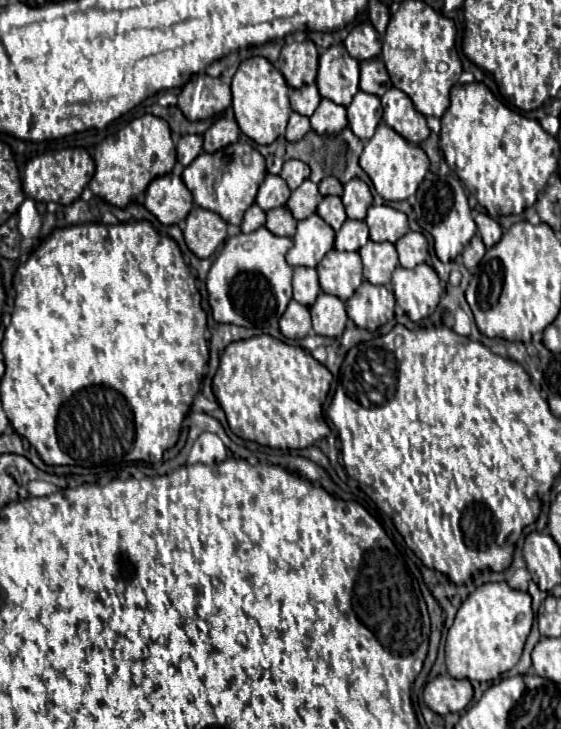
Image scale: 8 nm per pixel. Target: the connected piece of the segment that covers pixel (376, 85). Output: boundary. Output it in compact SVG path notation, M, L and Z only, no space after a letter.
M380 57L360 61L360 89L372 95L384 95L392 87L390 75Z

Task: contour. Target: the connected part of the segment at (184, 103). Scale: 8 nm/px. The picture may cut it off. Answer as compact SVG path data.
M206 73L192 75L178 93L178 107L190 121L216 117L230 105L230 85Z

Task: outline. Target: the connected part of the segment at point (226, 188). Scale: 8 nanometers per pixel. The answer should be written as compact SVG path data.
M246 141L230 143L216 153L202 151L188 167L184 167L182 179L192 191L194 203L208 211L218 213L226 223L240 225L244 211L254 203L256 191L266 177L264 157Z

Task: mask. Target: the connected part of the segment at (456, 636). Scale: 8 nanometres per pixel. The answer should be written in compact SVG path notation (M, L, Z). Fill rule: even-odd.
M484 583L460 605L446 637L446 667L454 679L494 681L510 671L524 649L534 621L532 599L508 583Z

